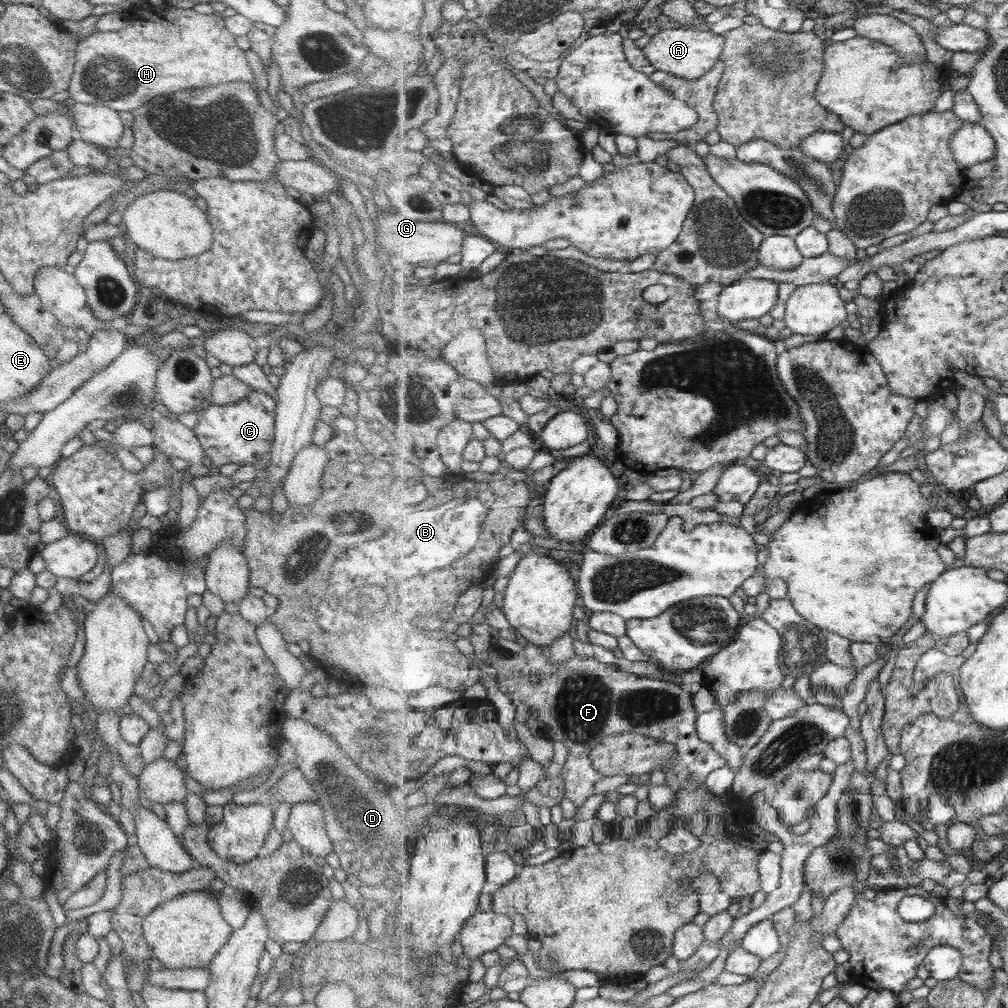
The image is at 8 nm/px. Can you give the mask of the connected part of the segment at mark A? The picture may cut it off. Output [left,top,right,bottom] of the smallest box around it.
[643,28,726,80]

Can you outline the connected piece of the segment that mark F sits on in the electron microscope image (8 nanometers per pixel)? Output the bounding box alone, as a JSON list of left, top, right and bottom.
[468,602,726,806]

